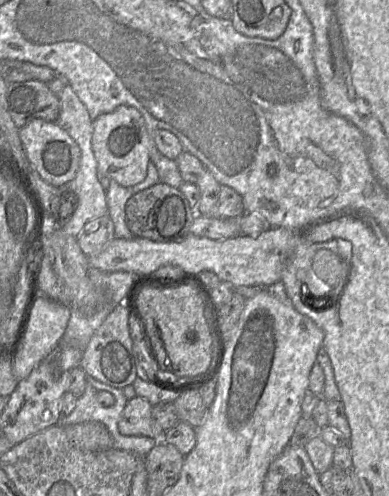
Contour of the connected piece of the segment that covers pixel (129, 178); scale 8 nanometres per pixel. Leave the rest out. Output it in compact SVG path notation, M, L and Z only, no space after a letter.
M120 105L110 113L99 115L93 121L92 150L99 175L124 187L142 182L147 175L150 155L149 136L140 112L134 107Z

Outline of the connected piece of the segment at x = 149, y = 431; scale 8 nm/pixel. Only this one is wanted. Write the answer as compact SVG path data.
M139 396L127 401L119 419L118 429L124 435L142 435L156 439L161 439L163 434L154 428L152 405Z

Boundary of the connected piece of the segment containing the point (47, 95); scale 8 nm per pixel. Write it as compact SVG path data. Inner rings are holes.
M38 80L8 83L6 100L9 114L20 129L33 119L56 122L60 111L60 99Z

